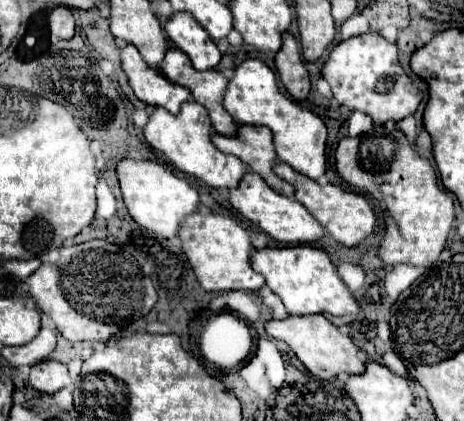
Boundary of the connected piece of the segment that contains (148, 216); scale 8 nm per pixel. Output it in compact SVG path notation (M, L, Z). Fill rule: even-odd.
M129 157L121 159L117 163L117 177L119 177L119 185L131 219L137 225L149 231L155 231L163 237L175 237L183 215L197 211L197 203L199 203L197 191L185 179L179 179L157 161L149 161L149 159L137 161Z

